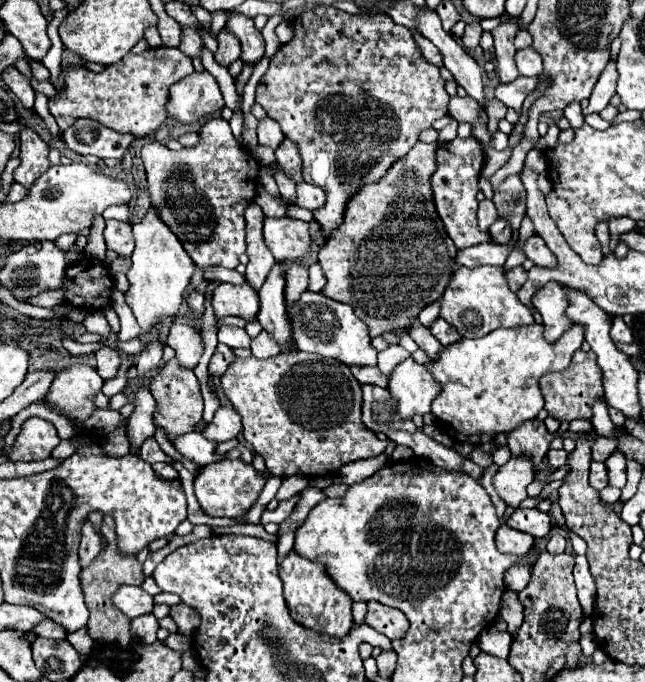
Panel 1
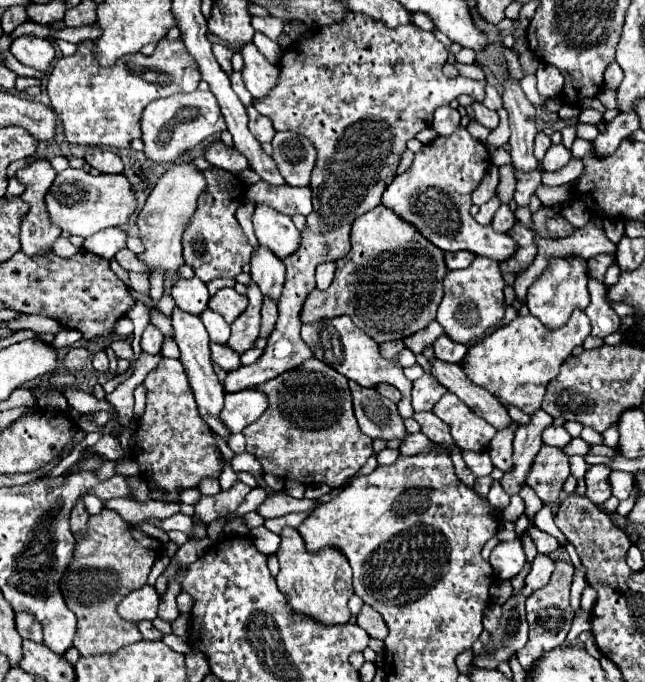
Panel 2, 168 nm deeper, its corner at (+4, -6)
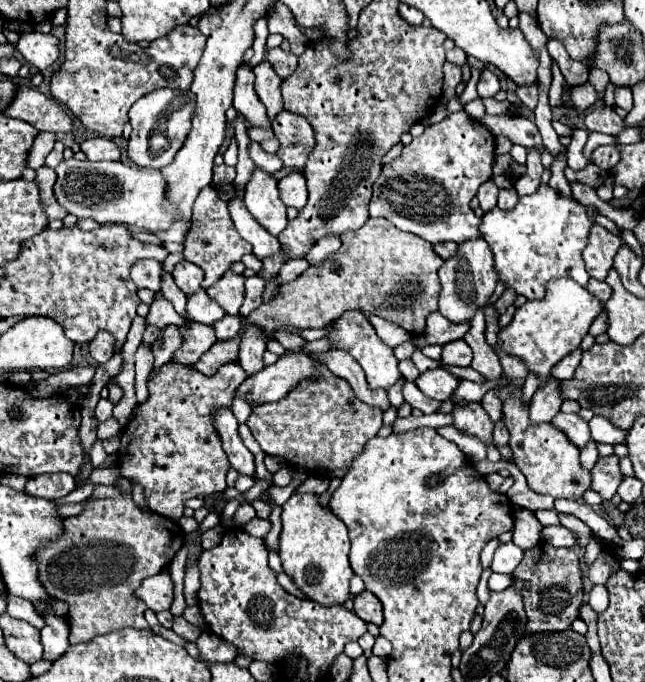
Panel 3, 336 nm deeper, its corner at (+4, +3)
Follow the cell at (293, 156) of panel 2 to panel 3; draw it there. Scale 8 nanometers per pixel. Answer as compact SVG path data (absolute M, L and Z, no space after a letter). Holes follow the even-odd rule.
M282 111L274 117L272 131L280 141L280 149L276 155L282 159L284 167L302 173L306 167L308 155L316 145L312 125L296 113Z

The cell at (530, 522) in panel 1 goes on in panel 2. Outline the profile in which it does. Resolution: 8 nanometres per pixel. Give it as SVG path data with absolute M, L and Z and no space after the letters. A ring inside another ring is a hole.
M536 526L528 528L526 534L532 536L532 540L534 540L534 544L536 544L536 550L538 550L540 554L552 554L554 550L560 548L560 542L558 542L554 536L550 536L550 534L546 534L546 532L540 532Z

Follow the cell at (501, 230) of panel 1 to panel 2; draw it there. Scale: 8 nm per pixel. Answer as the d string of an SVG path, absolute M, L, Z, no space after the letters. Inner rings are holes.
M502 204L500 208L498 208L498 212L494 214L494 220L492 220L492 228L496 230L496 232L502 232L502 234L506 234L512 226L514 226L514 222L516 222L516 218L514 218L514 212L510 210L510 206L508 204Z

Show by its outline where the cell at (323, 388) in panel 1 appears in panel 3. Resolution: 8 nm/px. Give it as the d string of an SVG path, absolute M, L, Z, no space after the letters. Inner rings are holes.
M316 359L312 363L320 371L318 379L302 381L282 401L254 407L246 425L266 455L282 457L290 469L304 469L328 479L344 477L364 445L380 431L382 411L358 401L350 385L328 373Z

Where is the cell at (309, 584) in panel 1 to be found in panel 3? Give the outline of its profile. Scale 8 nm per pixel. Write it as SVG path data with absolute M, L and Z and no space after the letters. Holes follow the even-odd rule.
M292 495L282 505L282 533L280 533L280 559L284 573L296 583L296 587L312 601L320 605L344 605L350 599L348 583L354 575L348 561L350 539L346 525L320 507L316 495Z

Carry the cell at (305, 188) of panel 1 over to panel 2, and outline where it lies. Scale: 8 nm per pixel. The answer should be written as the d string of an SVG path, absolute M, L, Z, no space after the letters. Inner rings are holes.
M258 182L258 184L250 186L248 198L252 198L254 204L264 202L286 216L294 216L294 214L308 216L312 212L312 200L310 200L312 192L308 186L292 188L288 184L270 186L268 182Z

